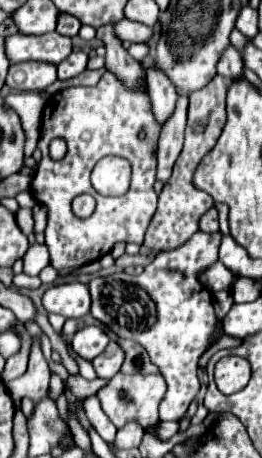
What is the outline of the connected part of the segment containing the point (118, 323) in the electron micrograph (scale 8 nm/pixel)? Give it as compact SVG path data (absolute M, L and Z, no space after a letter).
M198 231L182 247L158 253L140 275L128 275L122 271L110 277L92 279L88 285L90 293L98 293L98 303L94 299L92 305L92 313L98 315L98 321L120 339L140 343L166 379L168 391L160 405L162 421L180 421L200 389L198 359L210 347L218 319L212 293L202 287L198 275L204 267L218 261L220 241L220 233Z

